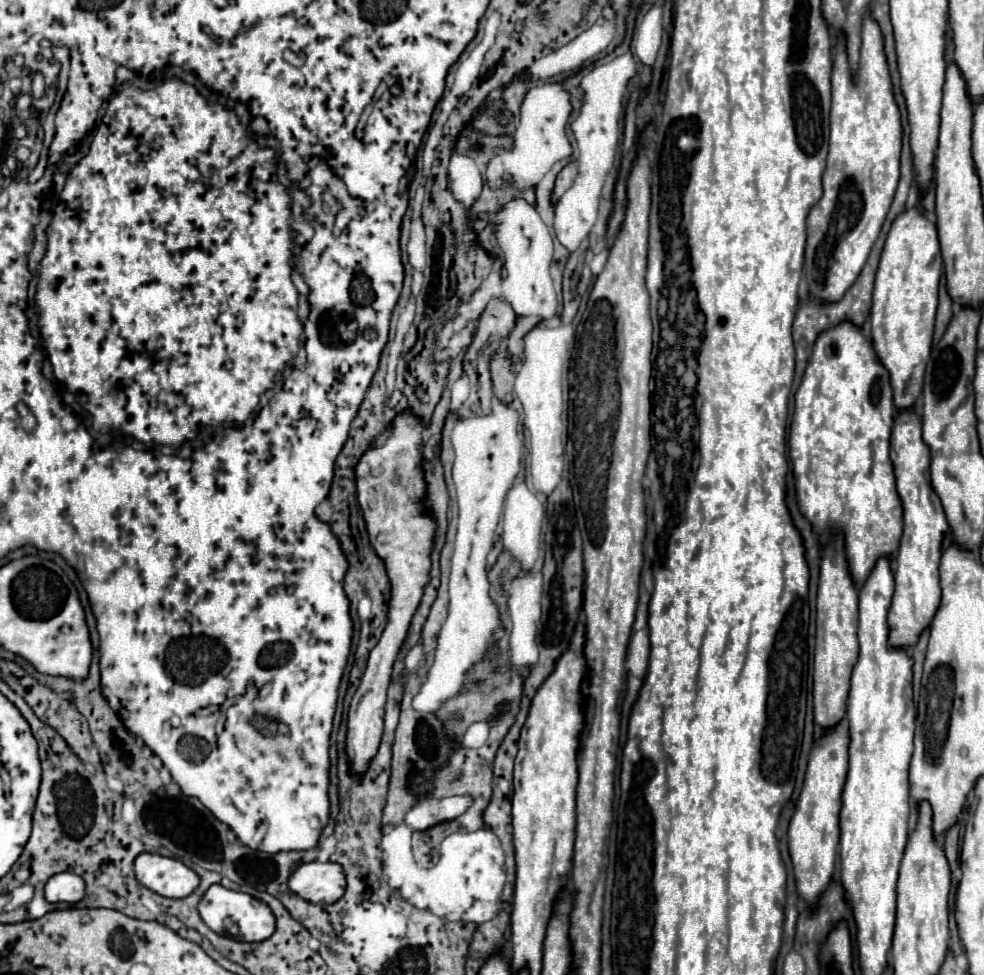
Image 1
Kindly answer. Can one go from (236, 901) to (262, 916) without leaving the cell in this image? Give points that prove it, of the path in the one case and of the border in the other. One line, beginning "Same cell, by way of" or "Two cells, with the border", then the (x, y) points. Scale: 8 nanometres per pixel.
Same cell, by way of (251, 916)

